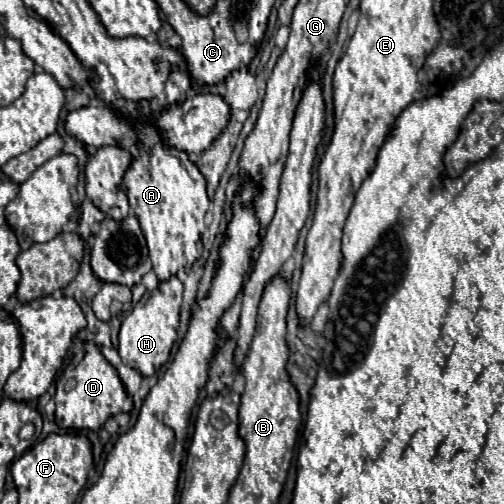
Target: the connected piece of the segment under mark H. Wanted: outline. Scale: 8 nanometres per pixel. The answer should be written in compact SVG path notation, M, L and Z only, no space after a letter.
M176 276L160 282L154 292L144 294L144 298L134 306L132 314L120 326L118 354L126 366L138 370L142 376L154 376L170 358L172 346L178 338L182 290L182 282Z

